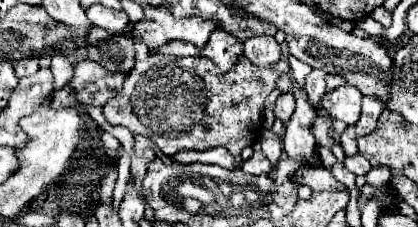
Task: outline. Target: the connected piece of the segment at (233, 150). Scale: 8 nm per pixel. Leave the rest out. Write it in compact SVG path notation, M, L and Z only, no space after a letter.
M133 38L136 45L136 64L124 82L122 92L118 92L106 106L104 116L110 124L120 124L130 128L136 134L148 136L162 154L174 156L178 150L210 150L216 146L224 146L232 156L240 156L244 146L250 146L260 136L260 120L264 110L264 98L276 88L276 80L290 72L290 66L286 60L280 60L272 66L258 68L252 62L248 62L244 56L238 58L234 70L220 72L218 66L204 56L196 58L176 58L176 56L143 57L149 53L146 44Z

